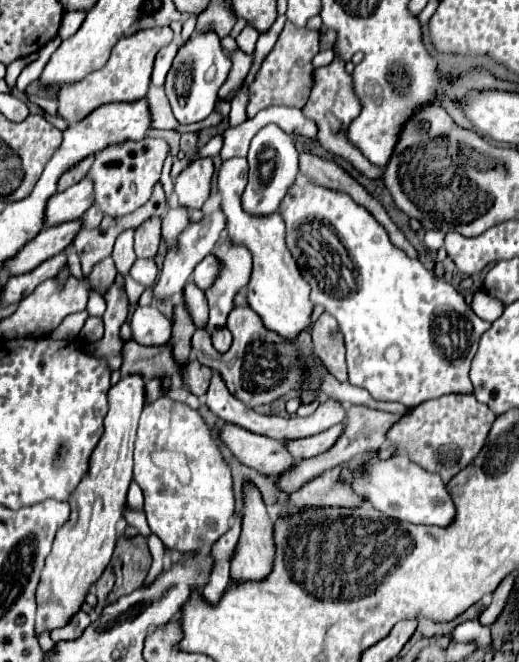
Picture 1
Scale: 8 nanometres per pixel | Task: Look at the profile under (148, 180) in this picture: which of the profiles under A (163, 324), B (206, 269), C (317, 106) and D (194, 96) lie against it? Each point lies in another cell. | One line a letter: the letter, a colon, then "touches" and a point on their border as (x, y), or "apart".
A: apart
B: apart
C: apart
D: apart

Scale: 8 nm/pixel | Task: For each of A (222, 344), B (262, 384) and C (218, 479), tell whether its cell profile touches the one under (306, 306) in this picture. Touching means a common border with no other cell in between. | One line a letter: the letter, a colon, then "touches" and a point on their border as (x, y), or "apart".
A: apart
B: touches (272, 330)
C: apart

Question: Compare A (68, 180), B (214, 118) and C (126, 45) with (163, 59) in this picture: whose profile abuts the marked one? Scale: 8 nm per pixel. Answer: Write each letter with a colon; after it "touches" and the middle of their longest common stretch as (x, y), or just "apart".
A: apart
B: apart
C: touches (154, 60)

